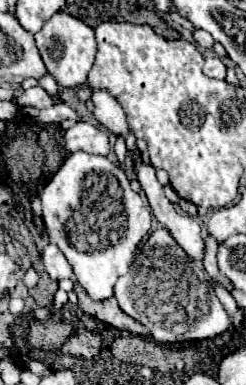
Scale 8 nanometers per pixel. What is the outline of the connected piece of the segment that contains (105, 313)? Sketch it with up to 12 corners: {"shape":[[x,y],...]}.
{"shape":[[79,284],[79,308],[101,322],[127,330],[135,336],[149,336],[145,326],[129,318],[115,298],[95,302]]}

